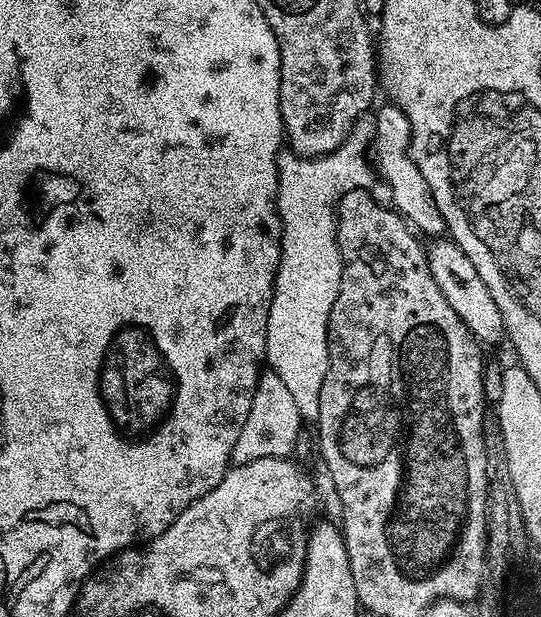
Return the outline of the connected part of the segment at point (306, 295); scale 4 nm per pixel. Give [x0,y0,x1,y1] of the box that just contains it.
[265,118,374,421]

